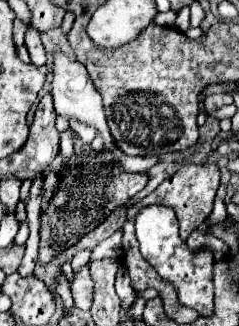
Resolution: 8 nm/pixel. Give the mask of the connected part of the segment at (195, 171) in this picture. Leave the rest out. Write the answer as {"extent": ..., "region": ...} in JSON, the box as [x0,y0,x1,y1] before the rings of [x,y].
{"extent":[136,163,220,241],"region":[[[204,163],[204,165],[182,165],[170,179],[162,181],[158,185],[156,191],[152,191],[148,197],[144,197],[136,207],[146,207],[152,203],[158,205],[166,205],[172,207],[178,223],[180,223],[180,237],[186,241],[186,237],[190,235],[192,229],[200,227],[200,223],[210,215],[212,205],[214,205],[214,197],[220,185],[220,169],[216,163]]]}

